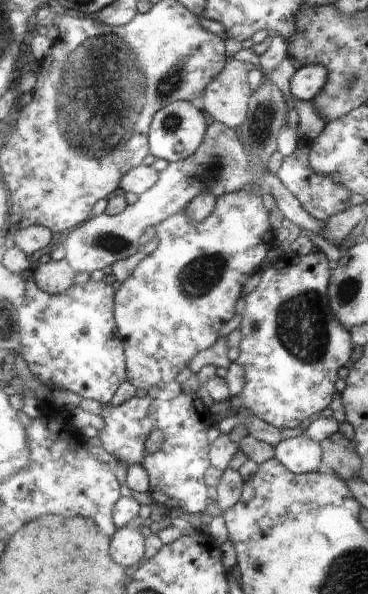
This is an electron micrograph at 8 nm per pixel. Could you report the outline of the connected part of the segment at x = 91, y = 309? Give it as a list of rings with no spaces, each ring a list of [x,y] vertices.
[[[35,279],[27,281],[27,295],[17,306],[23,337],[22,353],[32,373],[40,377],[44,385],[69,389],[83,398],[96,399],[105,405],[116,397],[120,385],[129,379],[127,349],[116,319],[117,296],[118,291],[103,280],[90,279],[83,284],[76,284],[63,294],[48,293]]]

